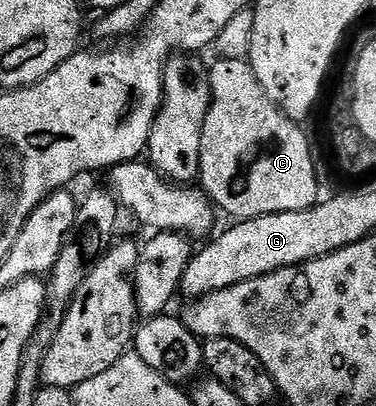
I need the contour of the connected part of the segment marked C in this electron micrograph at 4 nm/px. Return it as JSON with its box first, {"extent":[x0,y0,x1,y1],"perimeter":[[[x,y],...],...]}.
{"extent":[198,58,319,221],"perimeter":[[[223,58],[215,59],[215,64],[209,65],[210,70],[210,89],[212,90],[212,98],[208,106],[208,114],[204,118],[204,130],[200,134],[200,166],[198,167],[198,175],[200,177],[200,187],[211,201],[219,209],[222,208],[228,215],[234,216],[235,221],[251,220],[252,218],[260,218],[264,214],[280,214],[281,212],[295,212],[296,210],[308,210],[319,203],[318,196],[318,172],[314,169],[314,156],[310,153],[310,140],[297,128],[295,121],[286,113],[280,111],[277,104],[266,97],[266,92],[260,86],[260,82],[256,78],[256,74],[252,70],[252,66],[245,59],[243,60],[226,60]]]}

